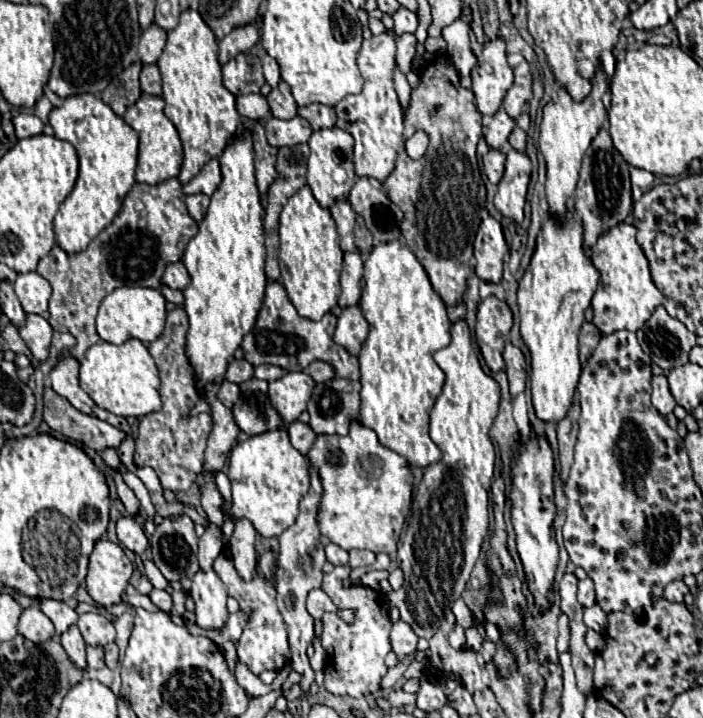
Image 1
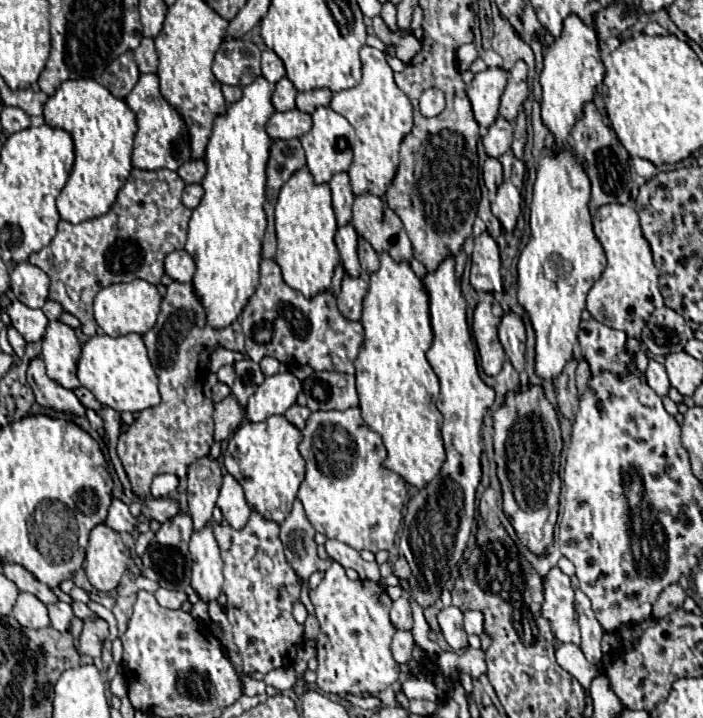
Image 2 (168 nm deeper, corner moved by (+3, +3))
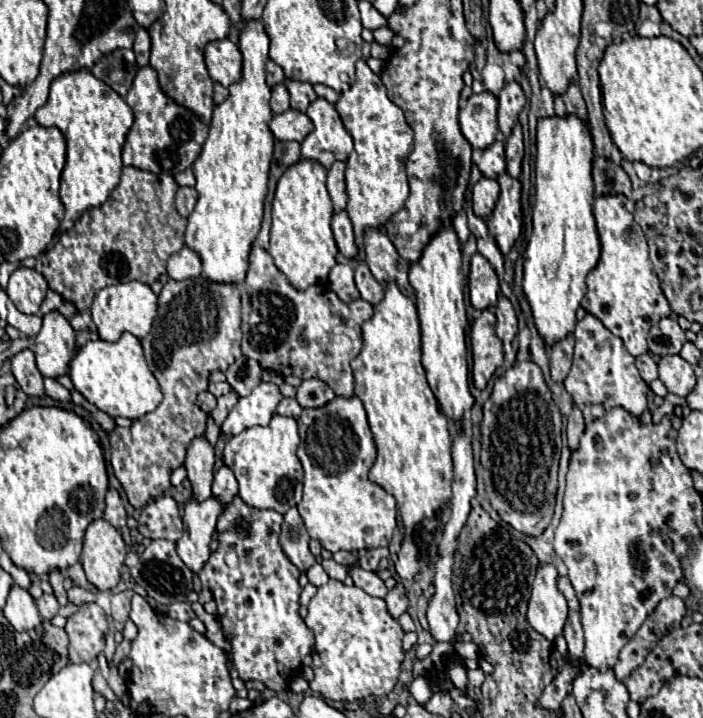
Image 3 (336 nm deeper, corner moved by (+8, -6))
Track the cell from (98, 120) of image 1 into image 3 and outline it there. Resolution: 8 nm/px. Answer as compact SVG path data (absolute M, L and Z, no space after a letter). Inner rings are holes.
M89 71L57 77L51 83L49 101L37 109L35 119L43 127L57 127L67 141L67 163L61 173L61 203L65 217L61 229L71 229L85 209L101 207L121 179L121 149L133 125L131 107Z

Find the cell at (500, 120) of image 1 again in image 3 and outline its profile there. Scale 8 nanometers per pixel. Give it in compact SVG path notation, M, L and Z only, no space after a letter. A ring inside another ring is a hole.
M495 141L489 149L485 149L477 167L489 179L497 179L501 173L505 173L505 143Z

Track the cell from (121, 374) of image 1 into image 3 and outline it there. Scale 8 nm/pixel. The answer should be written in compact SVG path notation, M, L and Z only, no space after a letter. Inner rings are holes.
M123 333L119 341L107 343L107 341L89 341L83 345L77 355L69 363L69 377L75 385L75 389L97 409L109 413L111 417L127 417L127 419L139 419L161 403L163 395L157 385L157 379L147 367L147 361L143 357L143 349L137 337L131 333Z

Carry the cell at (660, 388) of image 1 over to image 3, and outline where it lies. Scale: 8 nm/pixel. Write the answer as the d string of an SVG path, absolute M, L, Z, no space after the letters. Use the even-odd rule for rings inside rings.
M643 353L641 357L637 357L637 369L645 383L651 383L657 379L657 363L651 359L649 353Z

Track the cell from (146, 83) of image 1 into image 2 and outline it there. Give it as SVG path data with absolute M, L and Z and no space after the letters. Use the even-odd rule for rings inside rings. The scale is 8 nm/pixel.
M144 38L144 40L140 42L140 46L134 50L134 56L136 56L138 68L140 68L142 74L156 72L156 66L158 66L158 54L156 54L154 40L152 40L152 38Z

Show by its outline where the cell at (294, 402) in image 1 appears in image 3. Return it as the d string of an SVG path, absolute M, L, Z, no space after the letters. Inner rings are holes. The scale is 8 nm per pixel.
M259 383L249 397L241 397L223 421L225 435L237 435L253 425L269 425L283 395L275 383Z

